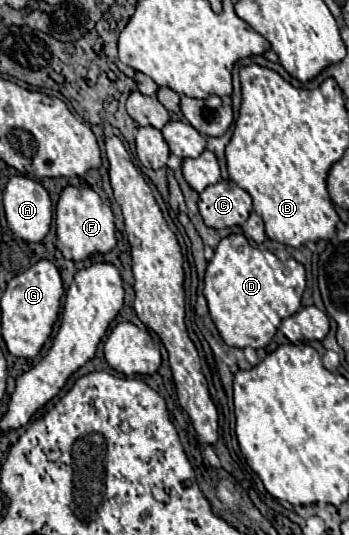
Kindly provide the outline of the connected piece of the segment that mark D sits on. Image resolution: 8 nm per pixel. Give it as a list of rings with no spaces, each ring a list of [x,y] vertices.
[[[228,235],[218,243],[218,247],[214,249],[214,257],[206,267],[206,277],[204,277],[204,297],[208,301],[212,321],[218,327],[224,343],[238,349],[268,347],[280,323],[292,317],[300,309],[300,299],[304,289],[306,289],[304,265],[300,265],[294,259],[280,261],[274,253],[260,251],[260,247],[248,243],[244,235]]]

